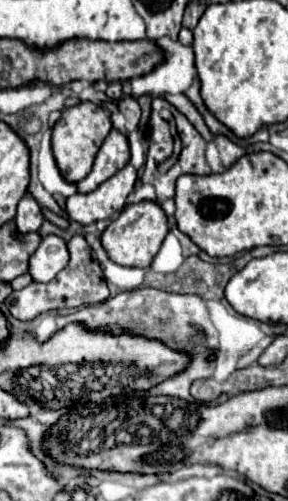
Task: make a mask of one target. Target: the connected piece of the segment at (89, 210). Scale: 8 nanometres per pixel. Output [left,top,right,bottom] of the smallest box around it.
[66,163,138,225]

